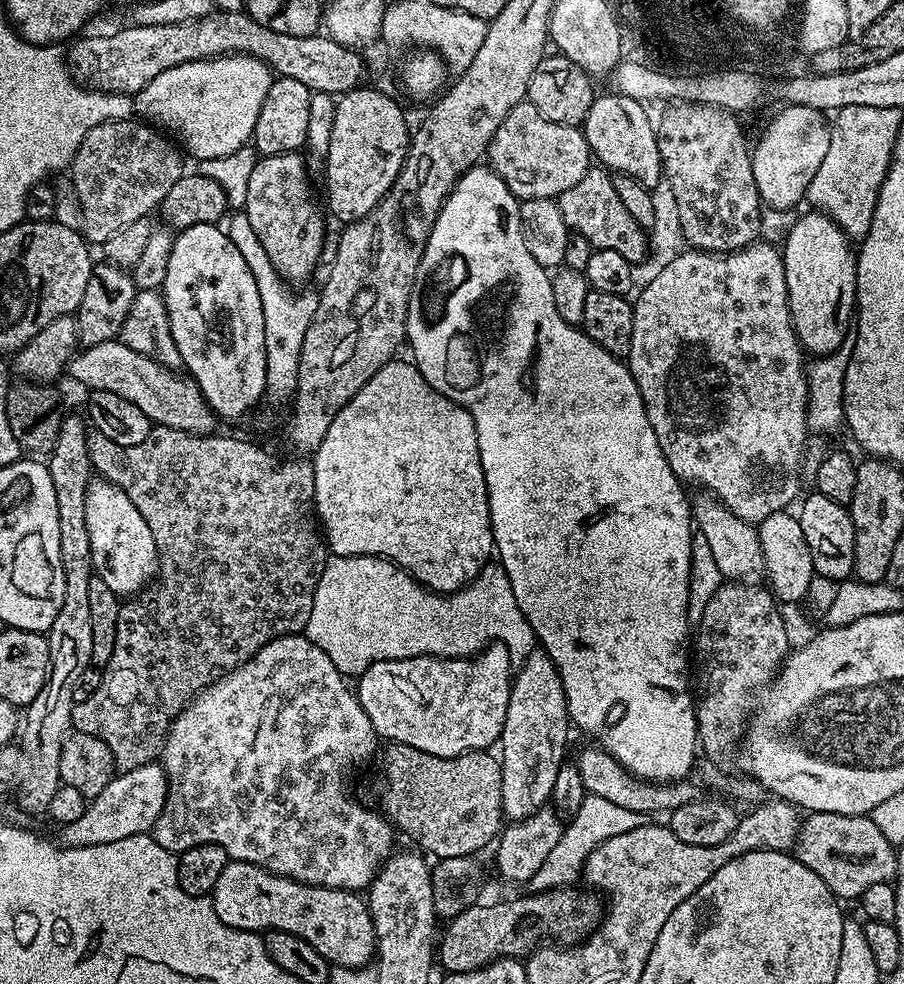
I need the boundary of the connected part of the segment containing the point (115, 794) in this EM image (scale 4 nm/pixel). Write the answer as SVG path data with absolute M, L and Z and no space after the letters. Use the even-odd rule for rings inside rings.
M159 763L143 764L138 766L138 770L113 775L112 780L102 790L102 794L91 797L82 818L59 829L59 843L66 848L77 848L118 842L118 838L143 836L152 829L158 814L162 814L167 793L168 779Z

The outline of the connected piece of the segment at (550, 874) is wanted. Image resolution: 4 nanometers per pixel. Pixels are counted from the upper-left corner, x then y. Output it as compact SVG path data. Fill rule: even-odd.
M585 795L578 814L574 814L572 819L567 821L562 838L558 838L554 850L550 850L550 858L546 858L546 862L542 862L540 869L532 875L531 891L533 893L546 892L550 888L567 888L575 885L577 883L575 880L581 879L586 858L590 858L595 848L602 846L602 842L618 834L626 834L626 830L634 830L641 823L642 816L634 810L616 806L605 798Z

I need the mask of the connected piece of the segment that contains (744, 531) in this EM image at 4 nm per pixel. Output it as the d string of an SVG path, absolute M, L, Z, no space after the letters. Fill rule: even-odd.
M700 494L697 500L695 497L691 501L691 505L695 527L710 545L714 562L718 562L718 570L723 574L725 581L759 585L765 579L766 573L757 525L747 524L742 518L738 518L721 500L717 500L711 494Z

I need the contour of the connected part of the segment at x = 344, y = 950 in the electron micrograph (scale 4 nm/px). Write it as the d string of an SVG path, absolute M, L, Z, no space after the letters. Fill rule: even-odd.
M232 860L222 870L218 882L214 882L214 890L210 894L210 899L212 908L226 926L257 934L263 934L269 930L289 932L310 942L310 946L314 946L314 950L318 950L318 954L322 954L328 959L329 965L342 968L362 968L373 959L376 950L376 931L372 913L368 911L367 903L355 892L347 892L341 888L303 884L285 876L275 876L273 872L268 872L265 868L259 868L241 860Z

